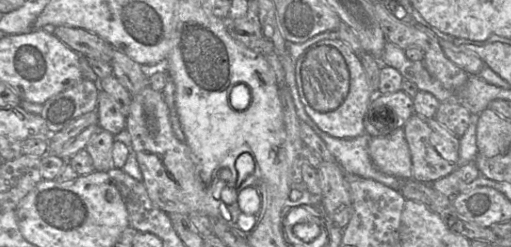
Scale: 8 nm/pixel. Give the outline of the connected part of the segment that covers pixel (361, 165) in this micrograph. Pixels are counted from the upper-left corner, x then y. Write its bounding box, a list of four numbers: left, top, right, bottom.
[313,126,403,191]

